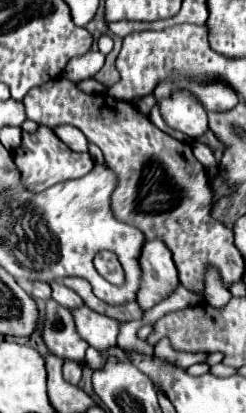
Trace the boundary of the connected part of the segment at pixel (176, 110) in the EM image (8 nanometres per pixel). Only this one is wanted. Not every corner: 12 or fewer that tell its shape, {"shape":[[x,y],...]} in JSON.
{"shape":[[186,95],[162,101],[172,129],[194,139],[206,131],[206,111]]}

